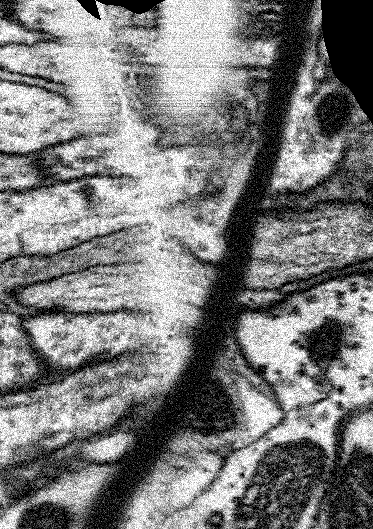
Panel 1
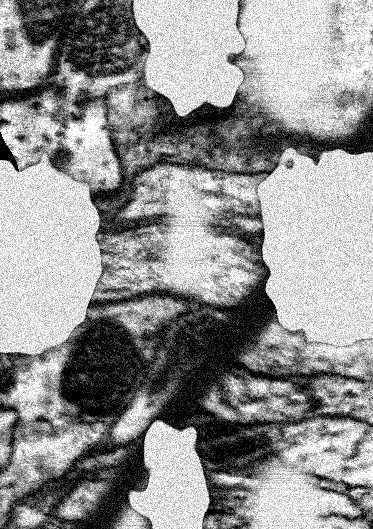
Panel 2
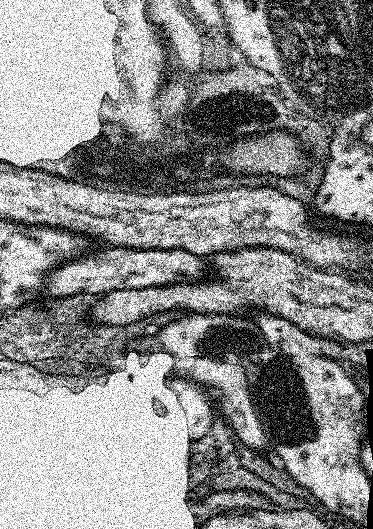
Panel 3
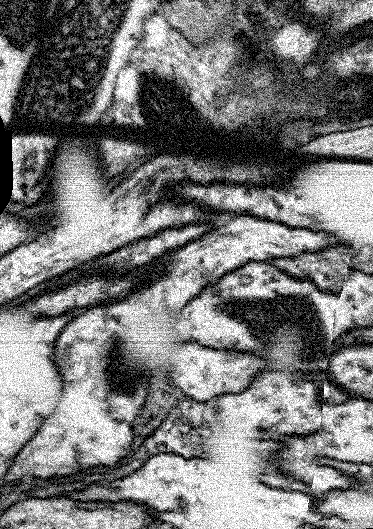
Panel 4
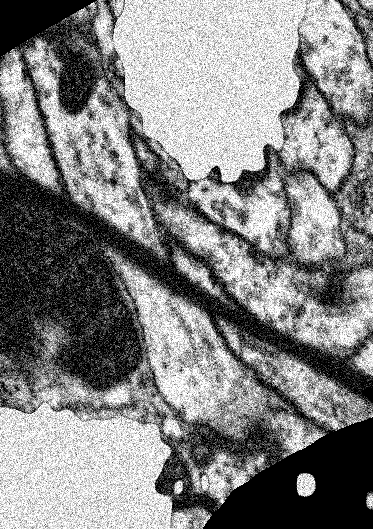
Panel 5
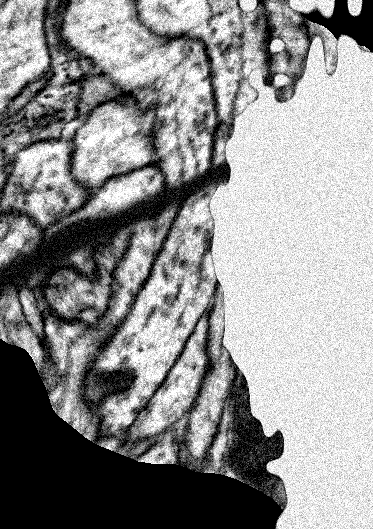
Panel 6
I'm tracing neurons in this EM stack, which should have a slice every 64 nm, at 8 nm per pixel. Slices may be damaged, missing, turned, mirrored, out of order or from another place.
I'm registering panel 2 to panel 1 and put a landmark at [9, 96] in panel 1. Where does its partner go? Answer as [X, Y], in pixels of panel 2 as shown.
[357, 470]

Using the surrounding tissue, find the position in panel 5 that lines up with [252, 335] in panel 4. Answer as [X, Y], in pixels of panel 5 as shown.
[264, 181]

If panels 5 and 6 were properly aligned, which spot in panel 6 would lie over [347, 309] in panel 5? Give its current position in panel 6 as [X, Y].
[148, 68]

